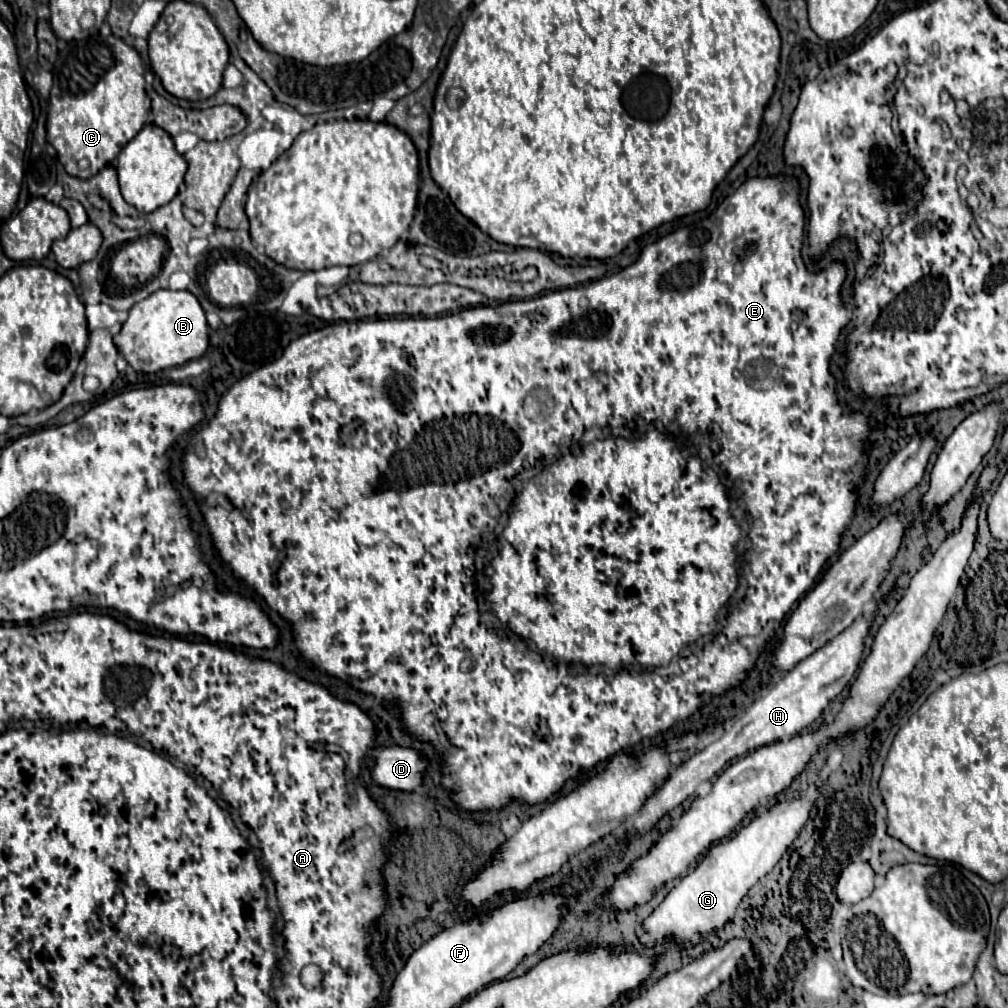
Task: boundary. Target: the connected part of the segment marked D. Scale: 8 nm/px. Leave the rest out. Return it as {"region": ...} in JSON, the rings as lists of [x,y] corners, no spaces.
{"region":[[[390,746],[378,752],[370,778],[376,786],[388,790],[414,790],[422,784],[424,768],[426,760],[416,750]]]}

